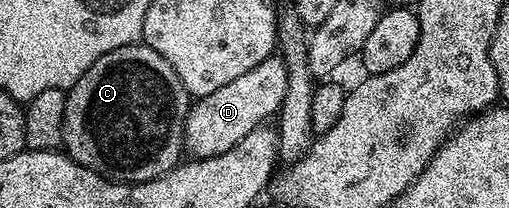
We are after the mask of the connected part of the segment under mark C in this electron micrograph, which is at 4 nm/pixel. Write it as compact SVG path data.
M144 44L115 48L111 52L99 56L99 60L95 60L95 64L91 64L91 68L87 68L87 72L83 72L83 76L79 76L79 80L75 85L69 87L65 95L65 115L63 116L63 136L61 137L64 153L74 158L79 164L83 164L83 168L91 168L97 173L104 174L119 182L155 180L174 170L186 153L185 121L189 115L190 105L191 99L187 88L183 88L183 80L179 80L175 68L171 68L171 64L167 64L167 60L163 60L163 56L159 56L159 52L155 52L150 46Z

